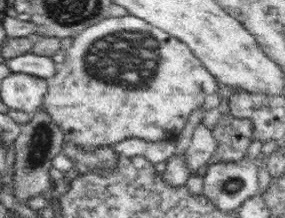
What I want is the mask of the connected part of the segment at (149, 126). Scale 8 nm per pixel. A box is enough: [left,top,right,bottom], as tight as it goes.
[41,16,218,153]

